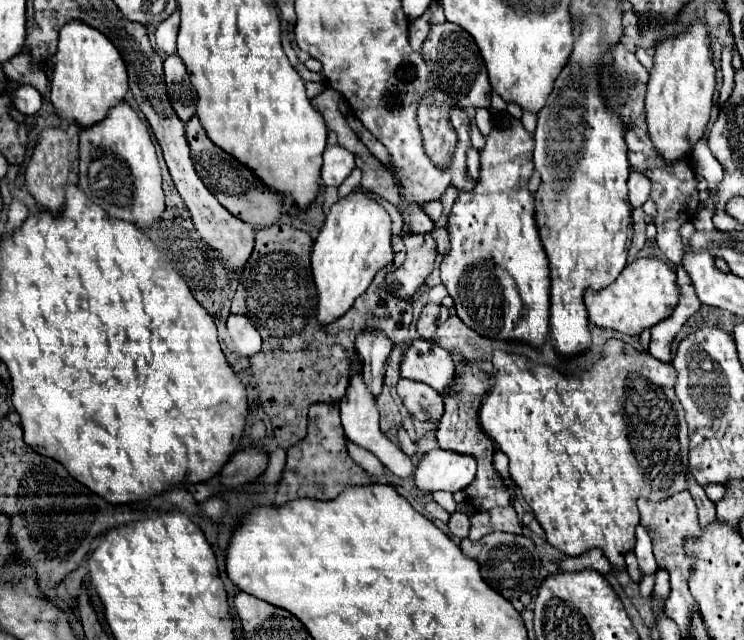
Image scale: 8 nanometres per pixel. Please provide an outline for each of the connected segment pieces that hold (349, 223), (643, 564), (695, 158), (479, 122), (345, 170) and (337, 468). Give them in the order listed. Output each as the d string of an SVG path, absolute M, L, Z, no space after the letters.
M364 190L350 192L330 206L326 222L312 246L312 274L316 280L316 288L318 288L318 320L322 324L340 318L354 304L354 300L368 288L374 276L386 264L392 262L394 250L392 250L392 230L390 228L392 228L392 220L386 208L378 200L372 200Z
M638 524L636 528L636 560L638 560L638 568L640 568L640 576L650 576L658 570L658 564L654 560L654 554L652 554L652 540L648 536L648 530Z
M700 138L696 144L694 144L694 150L690 154L690 164L694 168L696 174L704 176L706 182L708 182L708 190L714 192L722 180L722 166L720 162L714 158L714 154L710 152L708 144L706 144L706 138Z
M477 108L475 115L476 126L480 132L486 137L493 126L493 115L486 108Z
M334 144L324 150L324 164L322 164L322 184L324 186L340 186L344 178L354 168L354 154L348 152L344 146Z
M312 404L308 414L308 436L298 442L296 446L288 448L288 460L286 468L276 492L274 502L284 504L288 500L296 500L302 496L330 500L336 498L346 486L352 484L368 484L374 482L372 476L366 474L364 468L360 468L348 454L346 454L346 436L340 424L340 412L336 404Z

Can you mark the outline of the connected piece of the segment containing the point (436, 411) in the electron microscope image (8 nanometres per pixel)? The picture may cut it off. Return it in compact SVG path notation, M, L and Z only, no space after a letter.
M402 378L398 382L398 396L402 398L408 412L418 420L438 422L444 412L442 396L434 388L428 388L428 384Z

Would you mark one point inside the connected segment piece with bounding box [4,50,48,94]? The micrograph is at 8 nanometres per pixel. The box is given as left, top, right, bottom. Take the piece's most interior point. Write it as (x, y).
(20, 69)

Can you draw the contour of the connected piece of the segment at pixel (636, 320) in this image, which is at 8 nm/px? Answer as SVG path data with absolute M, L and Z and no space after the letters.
M636 258L620 272L620 276L606 288L594 292L586 290L584 302L588 308L590 322L600 328L612 328L628 336L638 336L644 328L672 316L674 306L678 304L680 288L676 282L676 272L662 262L660 258Z

